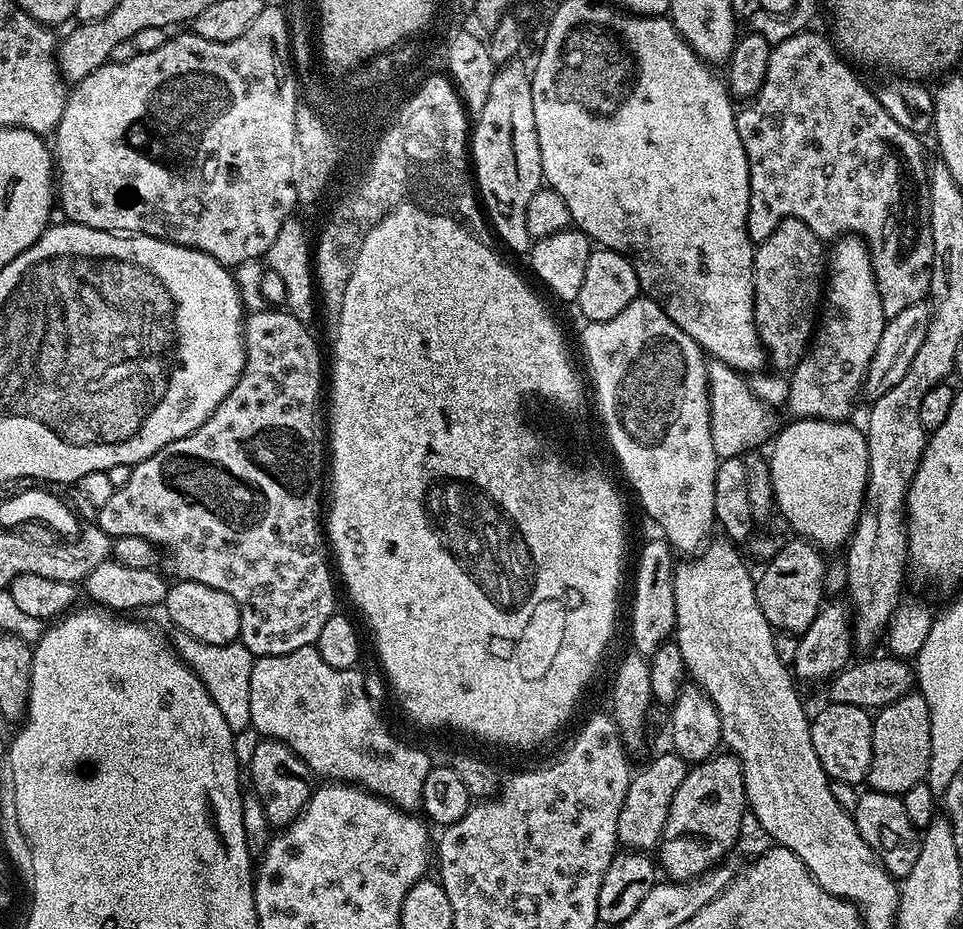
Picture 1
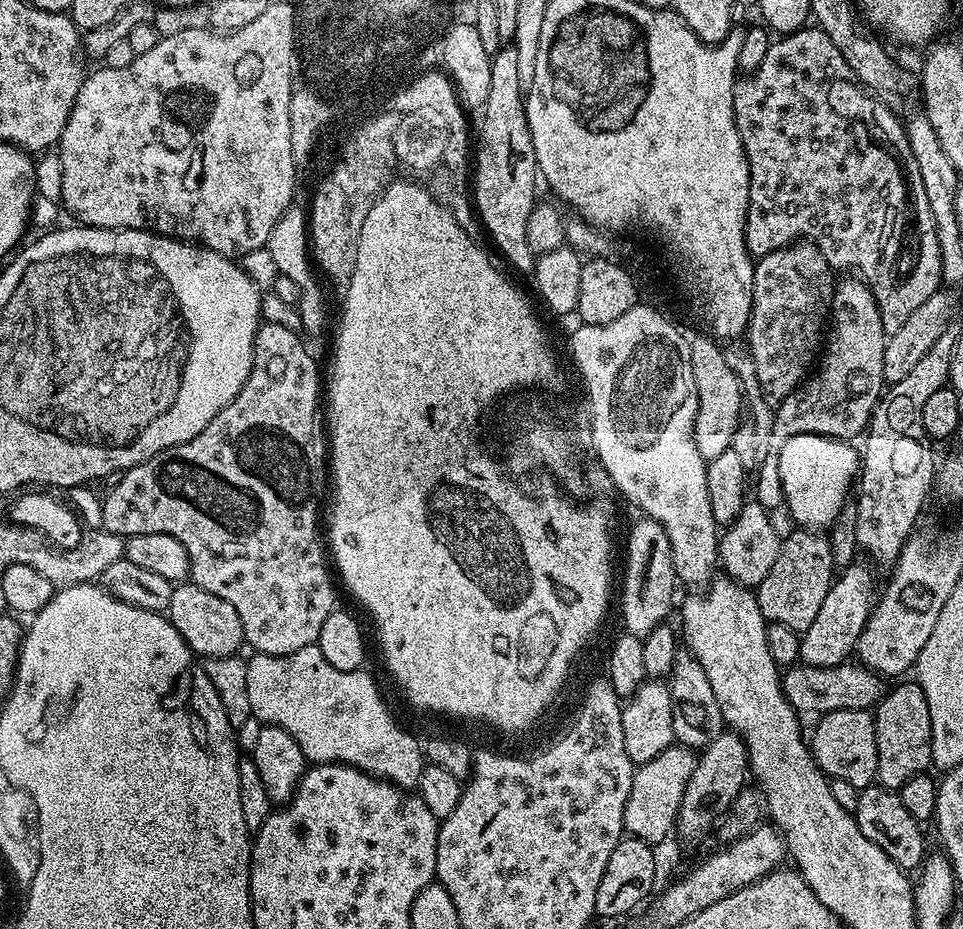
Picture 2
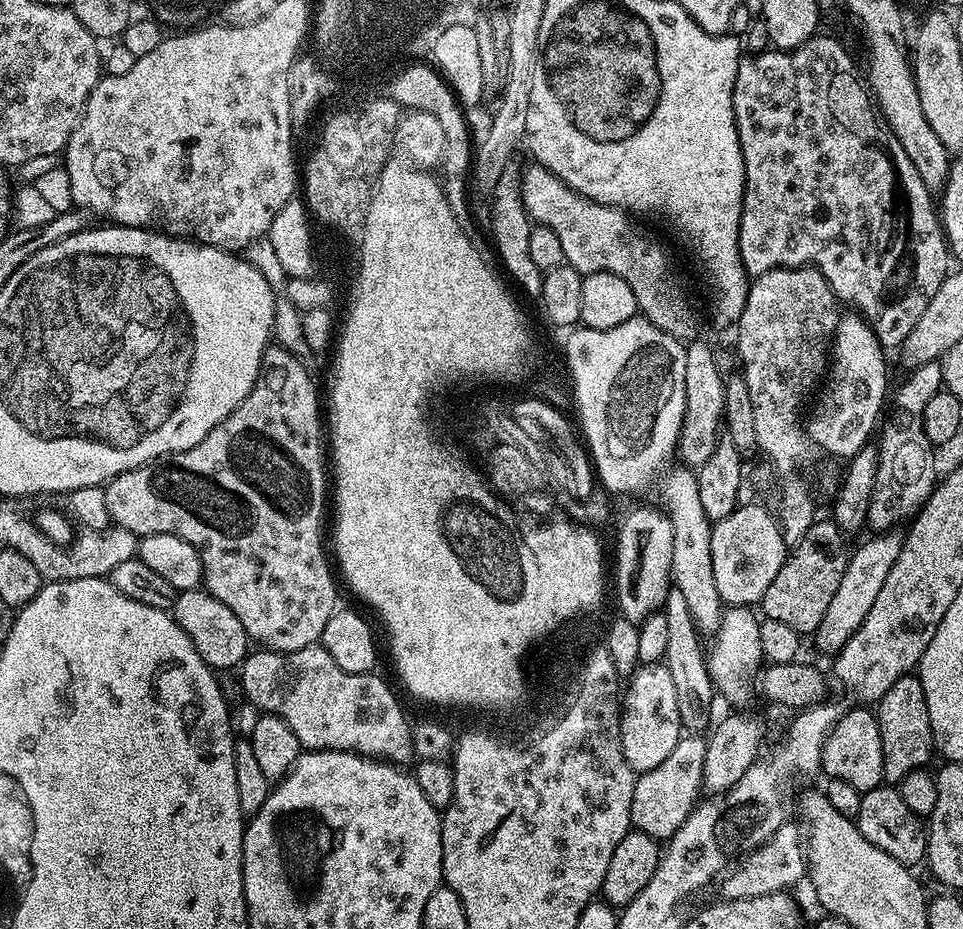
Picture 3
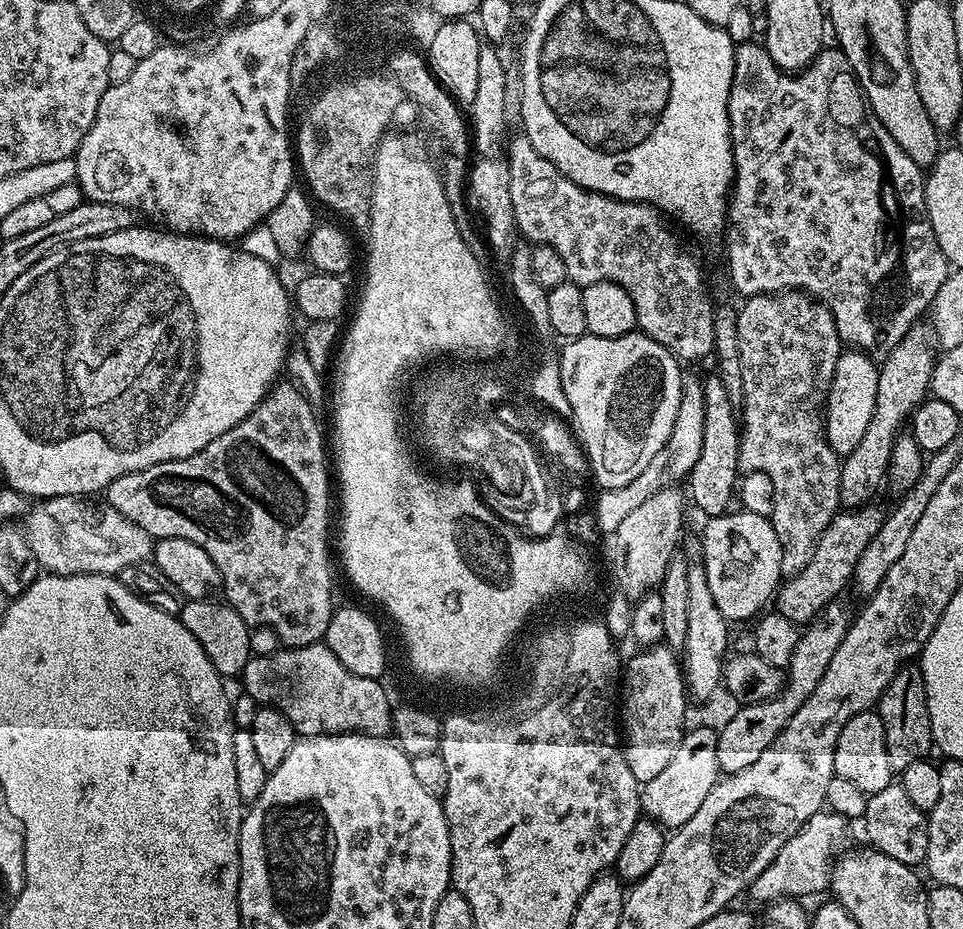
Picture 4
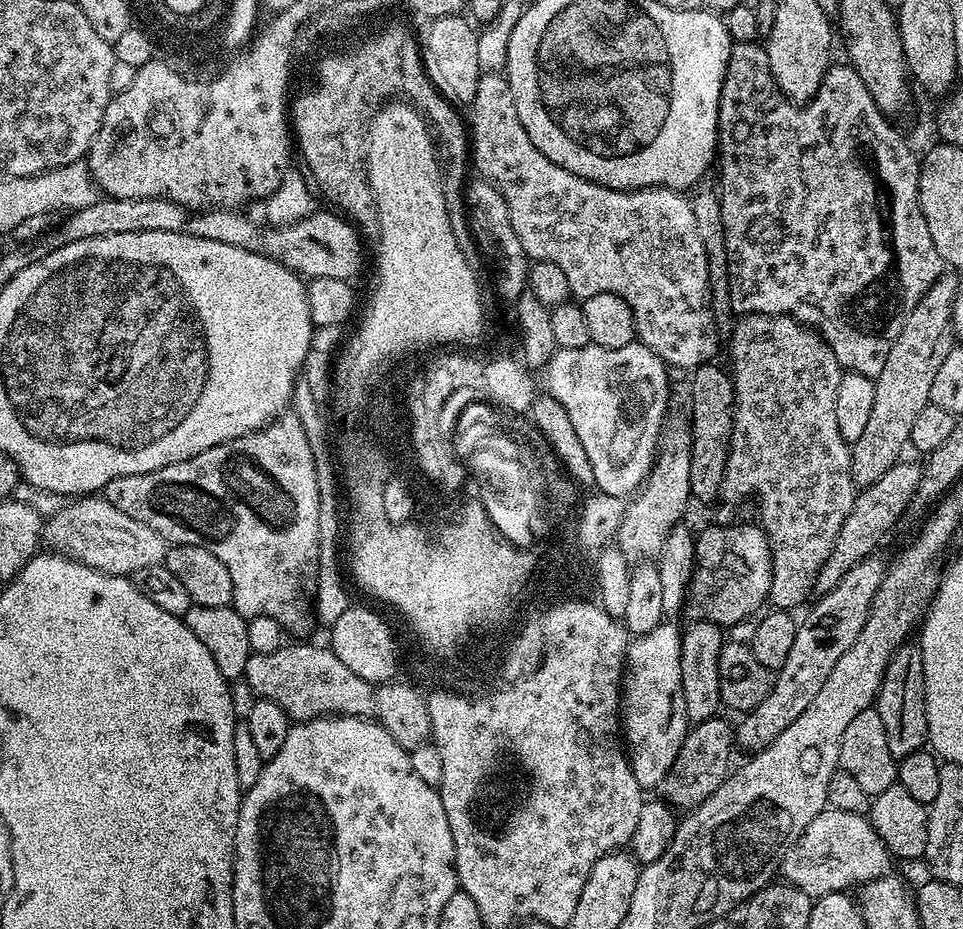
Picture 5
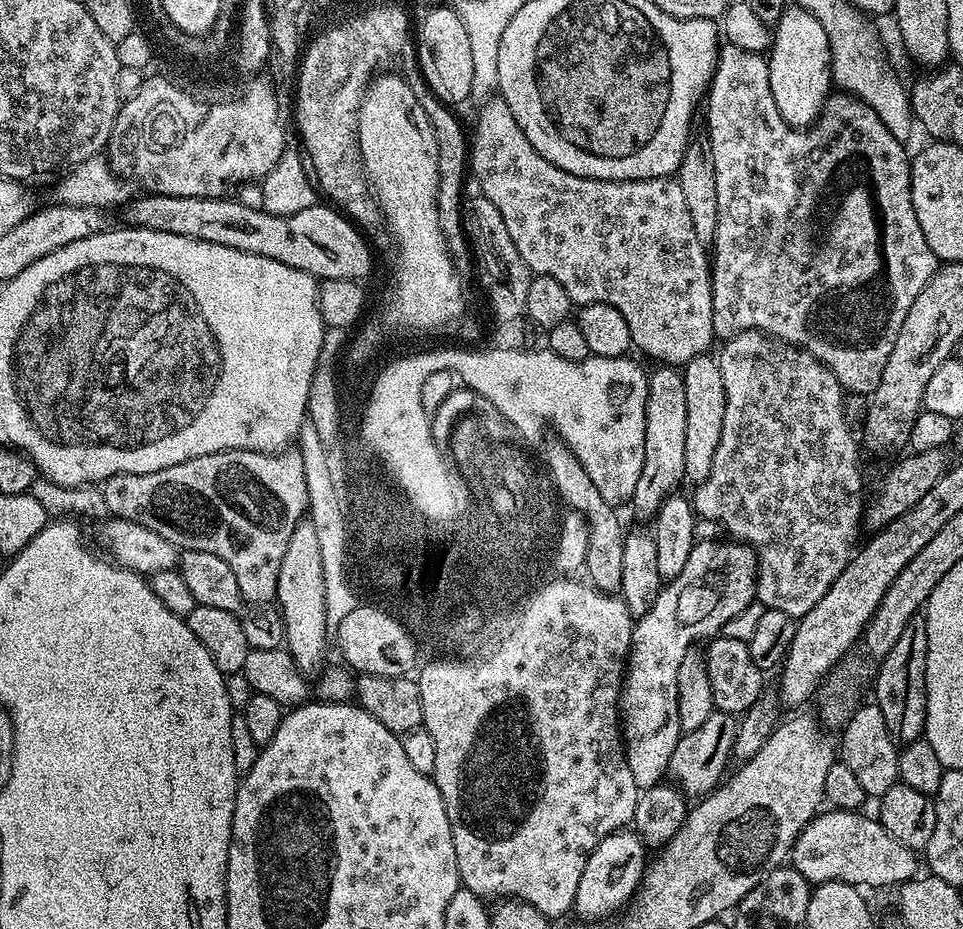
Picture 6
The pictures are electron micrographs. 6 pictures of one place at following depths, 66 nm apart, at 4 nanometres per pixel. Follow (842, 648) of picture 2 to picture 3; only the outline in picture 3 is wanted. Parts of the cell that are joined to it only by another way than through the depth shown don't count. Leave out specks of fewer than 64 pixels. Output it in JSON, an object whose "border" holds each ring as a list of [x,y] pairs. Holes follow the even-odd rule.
{"border":[[[889,530],[879,534],[869,535],[865,544],[851,549],[848,565],[842,574],[842,582],[838,582],[838,590],[822,617],[822,622],[814,633],[816,648],[820,652],[835,654],[842,650],[842,646],[853,634],[860,629],[866,614],[870,614],[870,606],[874,606],[878,598],[878,590],[882,590],[886,577],[890,574],[890,566],[898,562],[898,554],[904,545],[904,536],[896,530]]]}

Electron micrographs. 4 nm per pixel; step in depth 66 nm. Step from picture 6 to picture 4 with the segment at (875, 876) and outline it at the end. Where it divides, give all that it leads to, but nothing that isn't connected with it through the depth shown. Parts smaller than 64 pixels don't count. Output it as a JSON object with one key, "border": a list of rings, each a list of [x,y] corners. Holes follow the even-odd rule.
{"border":[[[831,810],[815,812],[808,823],[800,831],[788,837],[786,846],[778,850],[776,860],[762,870],[758,878],[754,878],[750,896],[763,902],[771,902],[781,898],[805,898],[829,887],[832,878],[834,861],[845,851],[844,843],[848,840],[849,821]]]}

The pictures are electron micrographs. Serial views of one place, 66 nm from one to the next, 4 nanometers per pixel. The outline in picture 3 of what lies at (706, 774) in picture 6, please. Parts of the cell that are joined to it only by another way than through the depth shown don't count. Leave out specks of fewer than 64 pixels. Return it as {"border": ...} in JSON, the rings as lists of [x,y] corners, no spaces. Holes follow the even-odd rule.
{"border":[[[684,734],[678,746],[670,750],[666,762],[654,766],[654,770],[639,773],[634,786],[634,798],[630,798],[632,828],[642,834],[650,834],[650,838],[658,842],[671,840],[701,799],[704,782],[702,762],[706,762],[705,737],[700,734]]]}

